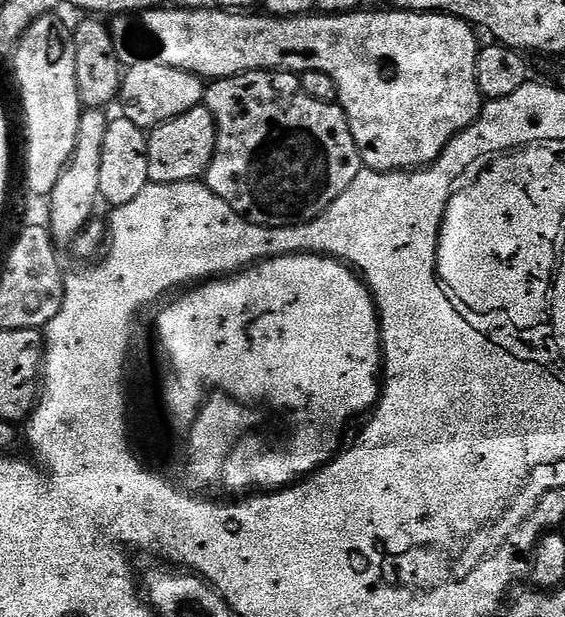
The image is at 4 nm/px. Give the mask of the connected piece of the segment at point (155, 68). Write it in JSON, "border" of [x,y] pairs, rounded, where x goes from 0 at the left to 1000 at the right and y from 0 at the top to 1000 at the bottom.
{"border":[[[244,96],[239,100],[232,112],[228,107],[221,113],[207,169],[216,170],[214,188],[241,199],[241,206],[271,212],[280,204],[326,186],[326,180],[340,180],[359,169],[365,154],[359,126],[324,112],[297,109],[271,96]]]}

